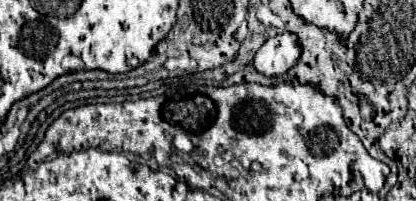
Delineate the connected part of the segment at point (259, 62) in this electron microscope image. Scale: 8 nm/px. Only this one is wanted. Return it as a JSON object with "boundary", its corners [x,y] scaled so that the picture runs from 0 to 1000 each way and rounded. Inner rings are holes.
{"boundary":[[[678,164],[644,194],[620,244],[611,284],[611,333],[644,383],[663,383],[688,363],[697,333],[707,333],[716,284],[721,284],[716,184],[697,164]]]}

